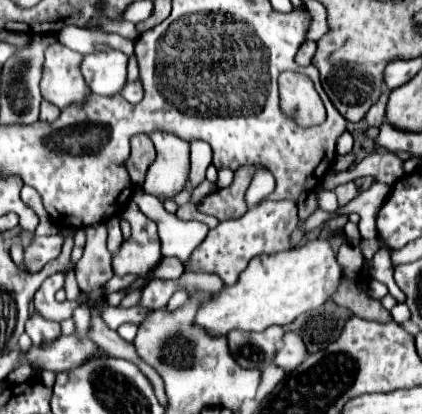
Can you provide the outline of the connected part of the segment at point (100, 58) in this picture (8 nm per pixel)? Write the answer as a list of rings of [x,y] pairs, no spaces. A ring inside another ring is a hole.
[[[98,43],[94,53],[84,55],[80,71],[90,91],[98,95],[114,95],[120,93],[122,87],[126,85],[126,65],[128,55]]]

